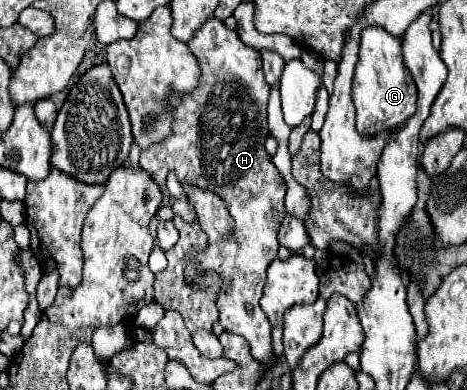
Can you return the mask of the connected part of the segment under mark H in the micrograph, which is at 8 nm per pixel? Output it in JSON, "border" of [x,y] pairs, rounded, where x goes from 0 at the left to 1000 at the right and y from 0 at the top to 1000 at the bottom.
{"border":[[[463,44],[437,59],[411,95],[411,110],[403,110],[403,126],[428,162],[428,213],[411,238],[360,254],[360,274],[373,279],[368,346],[304,387],[300,428],[325,449],[325,459],[334,454],[343,479],[355,474],[355,449],[373,438],[381,459],[403,459],[403,469],[480,510],[501,582],[493,603],[415,654],[394,685],[394,715],[415,736],[424,710],[467,700],[475,746],[463,767],[463,787],[475,838],[518,859],[535,879],[540,915],[565,931],[582,921],[582,864],[578,823],[552,772],[561,762],[574,674],[591,664],[591,597],[612,551],[612,474],[565,382],[574,351],[570,269],[578,218],[557,182],[557,136],[522,115],[505,79],[488,74]]]}

